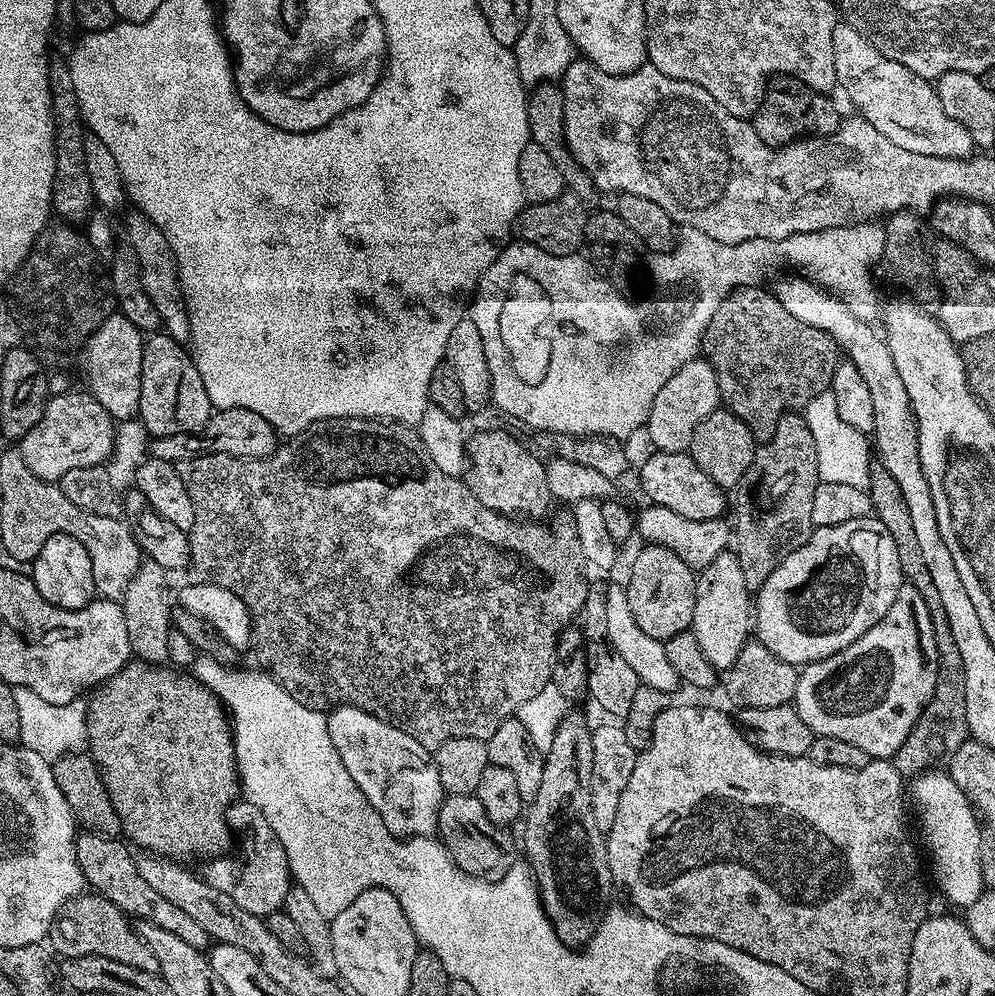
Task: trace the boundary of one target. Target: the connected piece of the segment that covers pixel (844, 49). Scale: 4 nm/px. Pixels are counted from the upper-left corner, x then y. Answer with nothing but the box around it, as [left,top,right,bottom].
[834,22,974,158]

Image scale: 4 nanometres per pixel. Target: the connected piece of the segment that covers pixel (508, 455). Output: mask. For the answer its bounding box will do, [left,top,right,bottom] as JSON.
[466,430,554,518]

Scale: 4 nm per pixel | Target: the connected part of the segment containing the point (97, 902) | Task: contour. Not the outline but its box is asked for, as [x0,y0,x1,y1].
[50,894,159,973]

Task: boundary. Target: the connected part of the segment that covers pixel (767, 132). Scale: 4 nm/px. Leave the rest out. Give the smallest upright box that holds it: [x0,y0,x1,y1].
[754,82,842,148]

